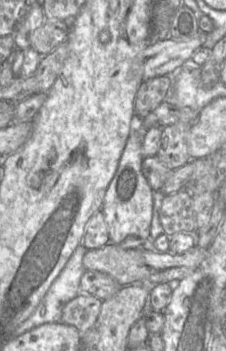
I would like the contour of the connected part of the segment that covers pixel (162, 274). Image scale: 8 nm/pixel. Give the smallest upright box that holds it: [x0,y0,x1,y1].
[83,243,207,290]

